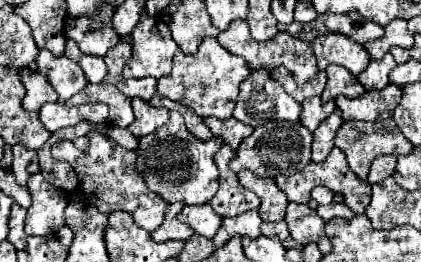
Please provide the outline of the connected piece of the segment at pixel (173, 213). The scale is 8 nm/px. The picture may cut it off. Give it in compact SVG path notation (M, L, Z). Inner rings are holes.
M181 203L167 207L163 223L151 233L153 241L157 241L157 243L169 241L169 239L183 239L185 241L193 235L193 229L189 229L189 225L183 225L181 221L177 221L177 213L181 211L181 207L183 207Z

